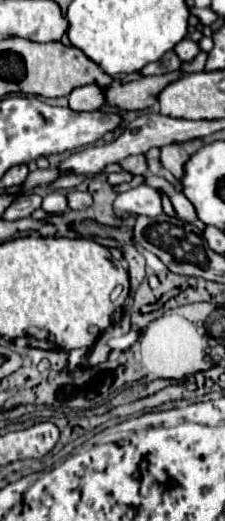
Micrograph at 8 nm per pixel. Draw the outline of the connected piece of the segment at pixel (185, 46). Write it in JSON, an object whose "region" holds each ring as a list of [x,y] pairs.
{"region":[[[187,37],[187,39],[183,39],[183,43],[179,43],[179,47],[173,47],[173,51],[179,55],[181,61],[191,61],[191,59],[197,57],[197,53],[199,53],[201,49],[199,49],[199,45],[197,45],[195,41],[191,41],[191,39]]]}

